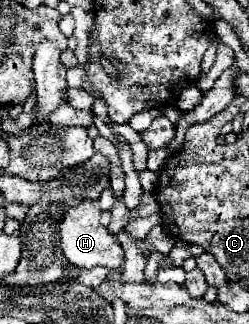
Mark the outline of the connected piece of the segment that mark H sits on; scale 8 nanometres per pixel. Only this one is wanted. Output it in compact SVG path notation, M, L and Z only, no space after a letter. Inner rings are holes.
M82 200L76 206L66 208L64 218L60 220L60 246L66 256L66 260L80 268L94 268L94 266L106 266L112 270L118 270L124 262L124 250L120 248L120 242L98 222L100 218L100 204L98 200Z

